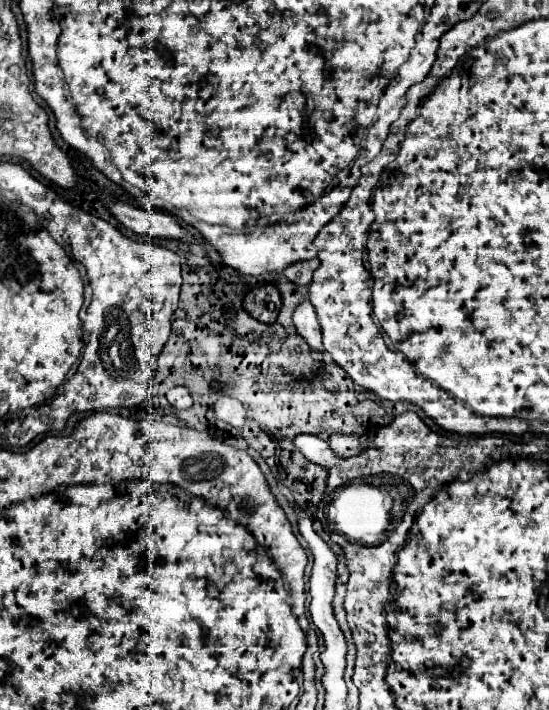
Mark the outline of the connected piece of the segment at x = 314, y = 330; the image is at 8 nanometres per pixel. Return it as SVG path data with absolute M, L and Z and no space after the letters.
M303 301L301 305L297 305L297 309L293 311L293 323L299 331L299 335L309 343L311 349L315 351L323 351L323 343L321 343L321 329L319 329L319 321L315 315L315 309L309 301Z

